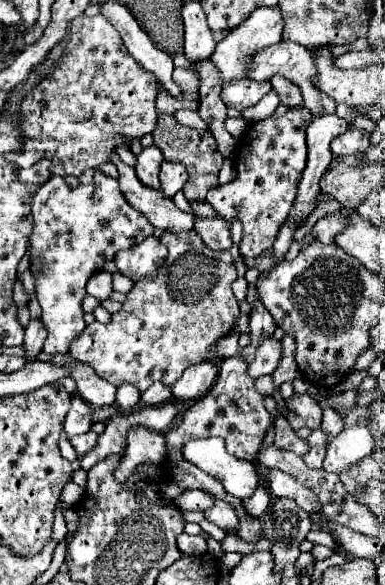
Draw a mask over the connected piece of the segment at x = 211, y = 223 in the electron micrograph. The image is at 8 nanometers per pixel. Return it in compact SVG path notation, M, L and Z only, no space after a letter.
M197 217L195 231L203 239L203 243L213 251L227 251L233 245L231 233L229 233L229 223L221 217L215 217L215 219Z

